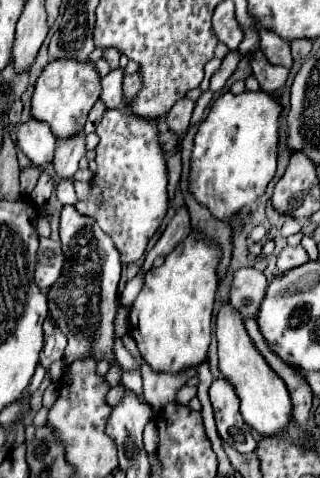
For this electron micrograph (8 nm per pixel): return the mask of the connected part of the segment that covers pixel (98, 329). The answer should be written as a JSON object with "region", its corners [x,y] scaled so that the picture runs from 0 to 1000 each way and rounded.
{"region":[[[216,427],[197,431],[197,439],[191,439],[184,490],[191,490],[191,510],[197,510],[197,527],[209,536],[209,548],[203,548],[191,598],[172,598],[166,607],[153,607],[147,619],[153,619],[153,649],[159,649],[153,657],[166,661],[178,682],[197,695],[209,695],[209,707],[216,707],[197,753],[203,753],[203,762],[222,762],[247,745],[291,736],[309,753],[334,745],[347,757],[359,757],[359,745],[353,745],[353,665],[359,665],[359,649],[372,636],[366,632],[366,594],[372,594],[372,577],[378,577],[372,527],[353,515],[353,506],[341,502],[341,494],[328,494],[328,485],[303,473],[303,464],[291,456],[259,452],[253,444],[241,444],[234,431],[216,431]]]}

